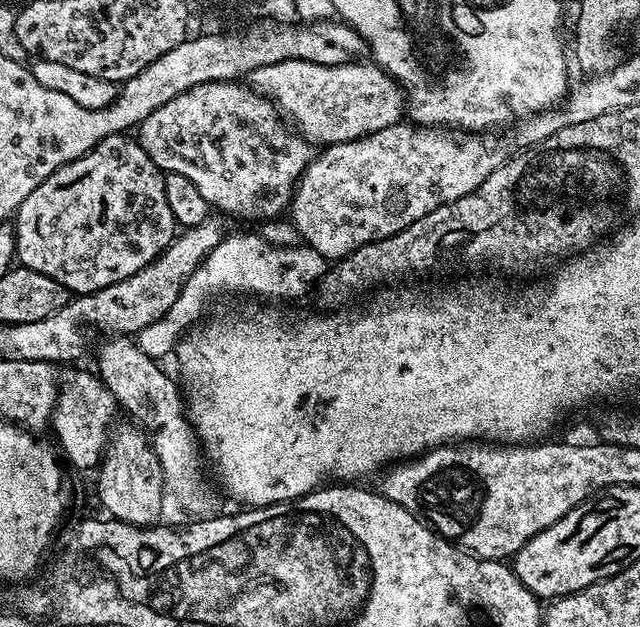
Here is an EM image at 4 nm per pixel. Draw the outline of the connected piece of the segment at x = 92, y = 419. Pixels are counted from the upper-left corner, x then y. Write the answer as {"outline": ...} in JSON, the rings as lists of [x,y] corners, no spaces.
{"outline":[[[95,371],[76,372],[72,380],[66,381],[65,384],[63,381],[56,394],[56,408],[52,411],[50,421],[51,431],[56,431],[55,443],[63,459],[67,463],[69,460],[76,468],[95,469],[102,459],[110,429],[114,424],[112,415],[117,412],[116,400]]]}

